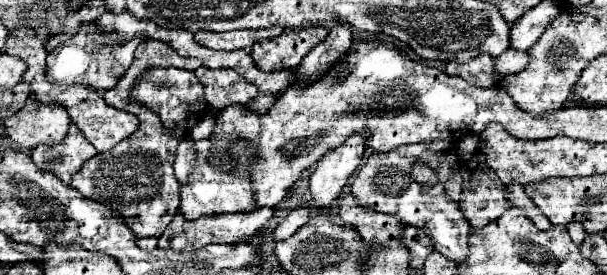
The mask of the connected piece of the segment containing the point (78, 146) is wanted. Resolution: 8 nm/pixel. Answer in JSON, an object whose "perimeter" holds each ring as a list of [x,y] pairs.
{"perimeter":[[[71,124],[69,128],[73,128],[73,134],[69,132],[69,136],[65,138],[63,144],[57,144],[57,146],[39,144],[37,148],[31,150],[31,158],[33,158],[35,166],[55,174],[63,184],[69,184],[69,180],[73,176],[71,168],[79,170],[89,158],[93,158],[97,154],[93,144],[85,140],[85,136],[81,134],[81,130],[75,124]]]}

